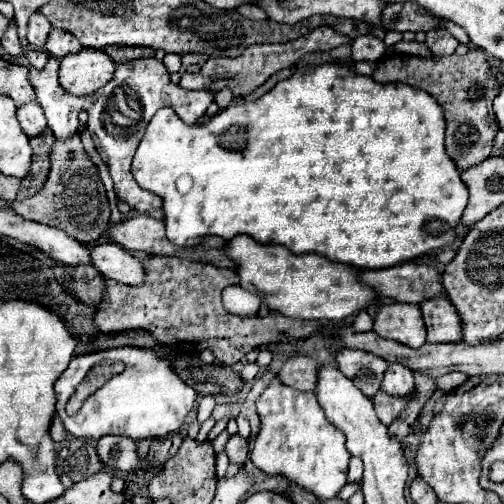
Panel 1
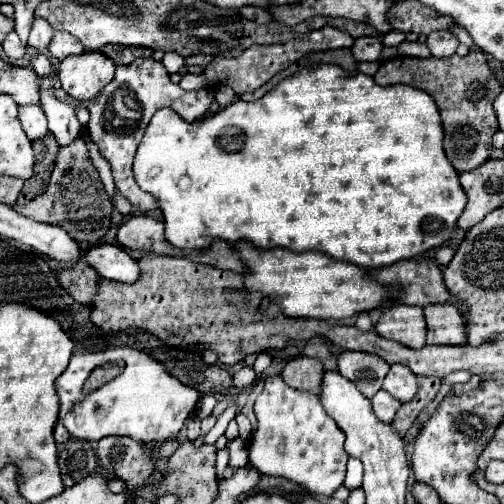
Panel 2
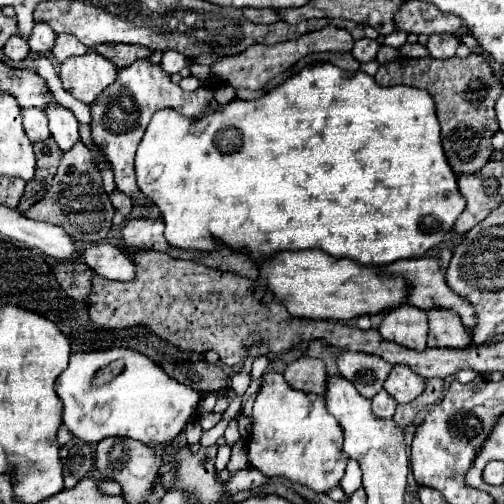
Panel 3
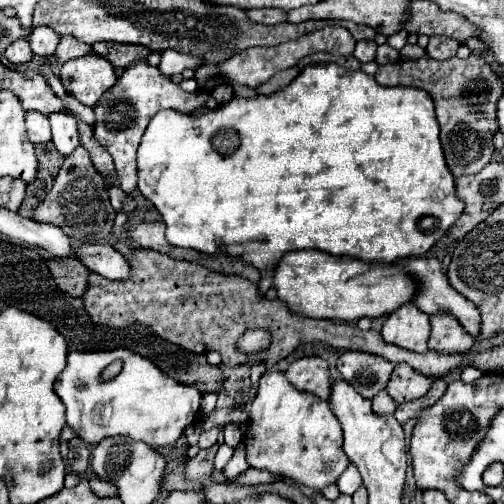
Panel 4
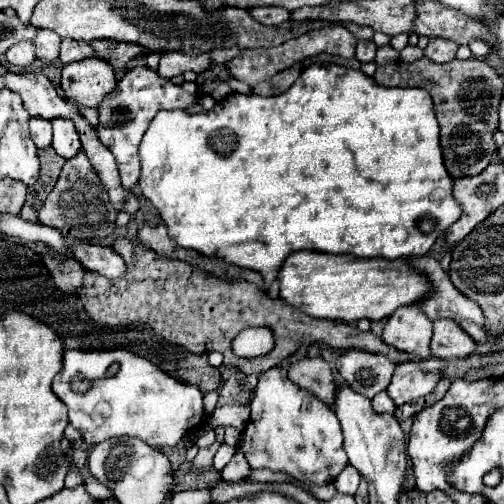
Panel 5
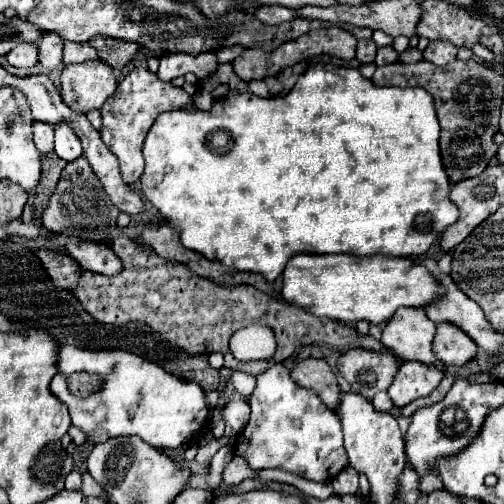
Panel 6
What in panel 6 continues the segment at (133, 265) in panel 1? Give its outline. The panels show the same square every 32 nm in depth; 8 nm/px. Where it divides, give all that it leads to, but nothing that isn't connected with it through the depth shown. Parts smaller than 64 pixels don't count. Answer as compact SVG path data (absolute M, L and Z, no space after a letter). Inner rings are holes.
M68 240L64 242L66 254L78 262L82 270L90 270L104 276L120 274L122 262L116 260L112 250L106 244L88 242L88 240Z

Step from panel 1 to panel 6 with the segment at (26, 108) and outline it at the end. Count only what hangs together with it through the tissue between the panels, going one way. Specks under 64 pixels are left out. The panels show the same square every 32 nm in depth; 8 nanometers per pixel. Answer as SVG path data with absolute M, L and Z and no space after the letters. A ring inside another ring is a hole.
M34 122L32 130L34 130L34 144L36 144L38 152L50 154L54 150L54 128L50 124Z

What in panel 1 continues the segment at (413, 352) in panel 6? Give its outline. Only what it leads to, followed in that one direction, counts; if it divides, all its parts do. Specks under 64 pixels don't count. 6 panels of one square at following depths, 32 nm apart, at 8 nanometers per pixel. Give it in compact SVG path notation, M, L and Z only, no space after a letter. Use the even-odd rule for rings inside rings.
M394 302L380 306L374 330L378 336L396 340L410 348L420 348L426 342L426 326L416 304Z

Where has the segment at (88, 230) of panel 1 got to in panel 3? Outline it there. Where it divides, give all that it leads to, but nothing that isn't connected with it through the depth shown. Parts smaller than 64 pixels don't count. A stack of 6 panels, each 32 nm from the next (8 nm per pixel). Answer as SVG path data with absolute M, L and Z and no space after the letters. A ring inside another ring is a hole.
M78 142L70 152L62 156L50 194L44 200L36 202L32 208L28 208L26 216L38 222L50 222L64 228L64 232L68 232L68 236L72 236L74 242L98 242L106 238L106 234L112 228L114 208L102 186L102 176L92 162L92 154L82 142ZM52 192L54 200L50 198Z

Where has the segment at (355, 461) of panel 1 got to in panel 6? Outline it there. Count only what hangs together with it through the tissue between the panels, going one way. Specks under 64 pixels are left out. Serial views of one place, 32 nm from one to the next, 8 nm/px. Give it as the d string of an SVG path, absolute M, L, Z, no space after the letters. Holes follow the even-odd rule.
M346 466L332 482L336 494L356 494L358 492L358 472L352 466Z

